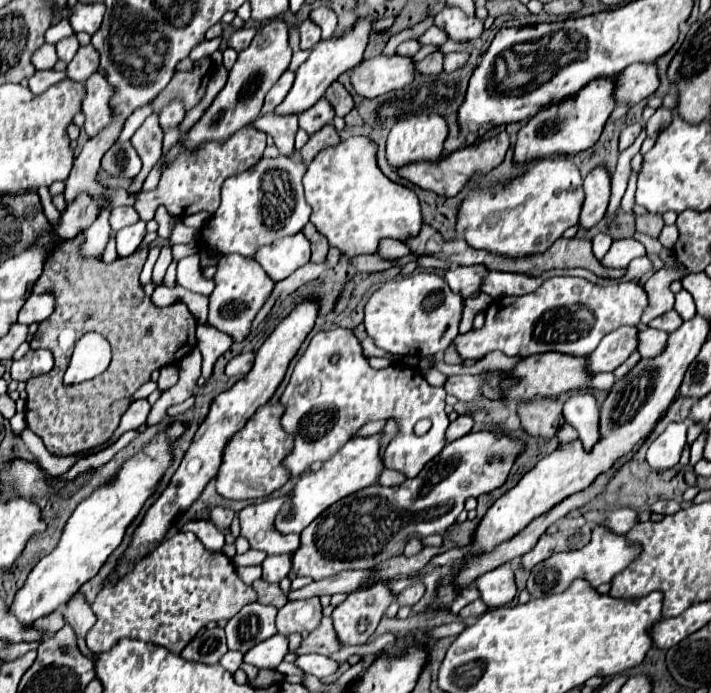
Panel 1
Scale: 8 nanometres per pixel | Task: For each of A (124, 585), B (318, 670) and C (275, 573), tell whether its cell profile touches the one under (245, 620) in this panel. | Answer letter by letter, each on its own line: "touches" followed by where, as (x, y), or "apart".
A: touches (241, 608)
B: apart
C: apart

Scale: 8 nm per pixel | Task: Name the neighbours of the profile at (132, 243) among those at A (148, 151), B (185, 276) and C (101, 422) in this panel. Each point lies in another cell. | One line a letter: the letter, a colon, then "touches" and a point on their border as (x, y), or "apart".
A: apart
B: apart
C: touches (128, 255)

